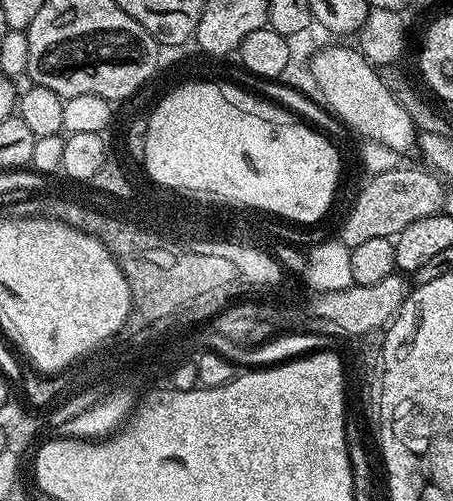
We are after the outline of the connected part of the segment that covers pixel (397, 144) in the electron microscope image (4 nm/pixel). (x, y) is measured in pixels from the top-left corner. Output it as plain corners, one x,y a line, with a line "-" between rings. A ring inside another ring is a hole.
330,44
312,56
312,76
320,88
322,101
327,101
328,108
349,129
364,134
364,139
396,152
414,147
417,142
416,119
411,117
402,102
395,99
393,92
385,88
379,70
354,45
351,46

